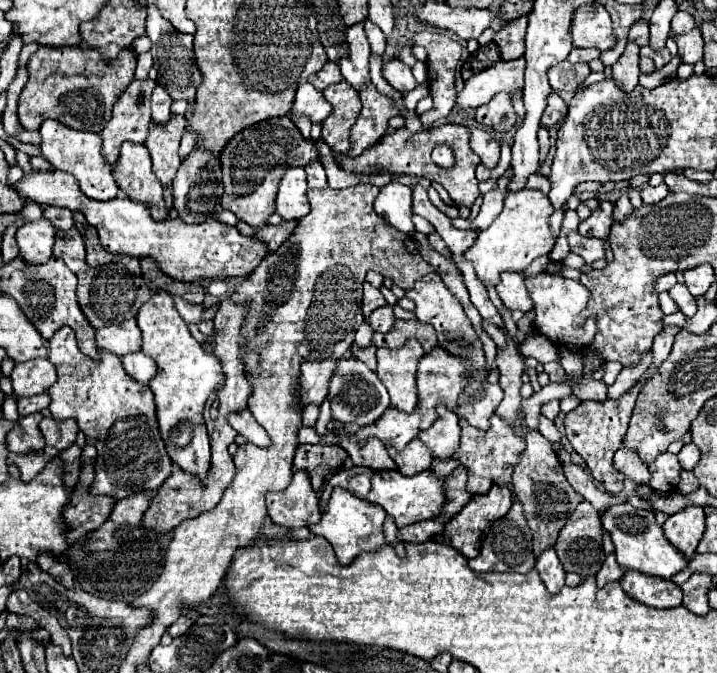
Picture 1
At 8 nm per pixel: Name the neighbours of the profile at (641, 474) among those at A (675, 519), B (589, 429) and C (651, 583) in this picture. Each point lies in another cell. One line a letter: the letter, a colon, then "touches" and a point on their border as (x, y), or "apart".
A: apart
B: touches (614, 464)
C: apart

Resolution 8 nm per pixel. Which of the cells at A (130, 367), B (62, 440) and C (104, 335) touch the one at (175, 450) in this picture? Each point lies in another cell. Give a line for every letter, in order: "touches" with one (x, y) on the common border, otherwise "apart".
A: touches (155, 364)
B: apart
C: touches (141, 333)

